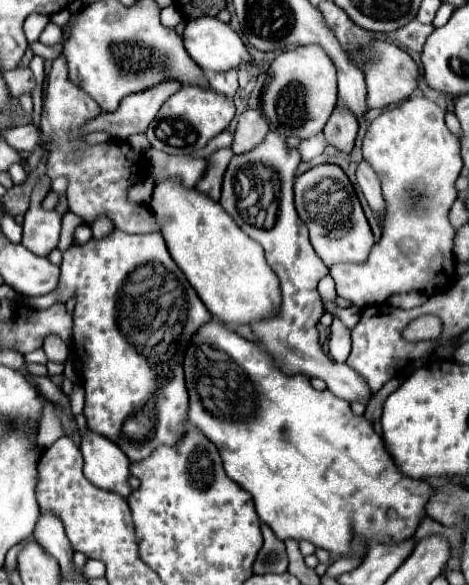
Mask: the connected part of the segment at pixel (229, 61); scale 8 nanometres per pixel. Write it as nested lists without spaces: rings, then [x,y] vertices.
[[[198,17],[186,23],[184,29],[184,47],[188,51],[188,55],[196,61],[196,65],[200,65],[206,73],[220,73],[220,71],[230,71],[236,69],[242,61],[248,61],[248,49],[244,47],[242,39],[238,37],[238,33],[228,25],[222,23],[216,17]]]

